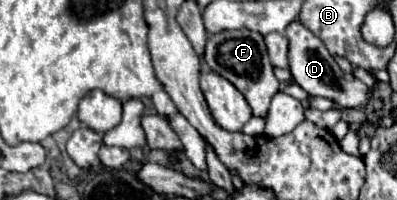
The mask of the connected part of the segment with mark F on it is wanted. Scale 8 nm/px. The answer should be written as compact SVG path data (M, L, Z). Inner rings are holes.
M238 29L238 31L220 31L214 35L208 35L204 61L212 71L226 77L250 103L254 115L266 115L270 107L270 99L278 91L278 79L272 73L272 65L266 55L266 45L262 35L250 29Z

